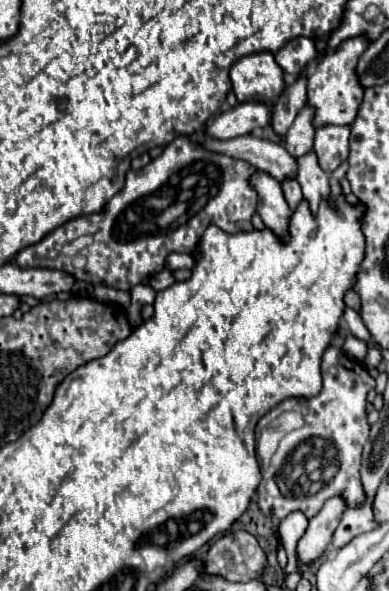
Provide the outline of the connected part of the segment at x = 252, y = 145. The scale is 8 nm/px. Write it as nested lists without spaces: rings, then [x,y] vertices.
[[[196,134],[196,136],[204,148],[246,160],[246,162],[254,164],[258,170],[264,170],[266,174],[276,178],[278,182],[284,182],[286,178],[298,176],[298,162],[286,152],[286,148],[282,144],[262,140],[252,134],[238,136],[238,138],[226,140],[226,142],[214,140],[214,138],[204,140],[200,134]]]

